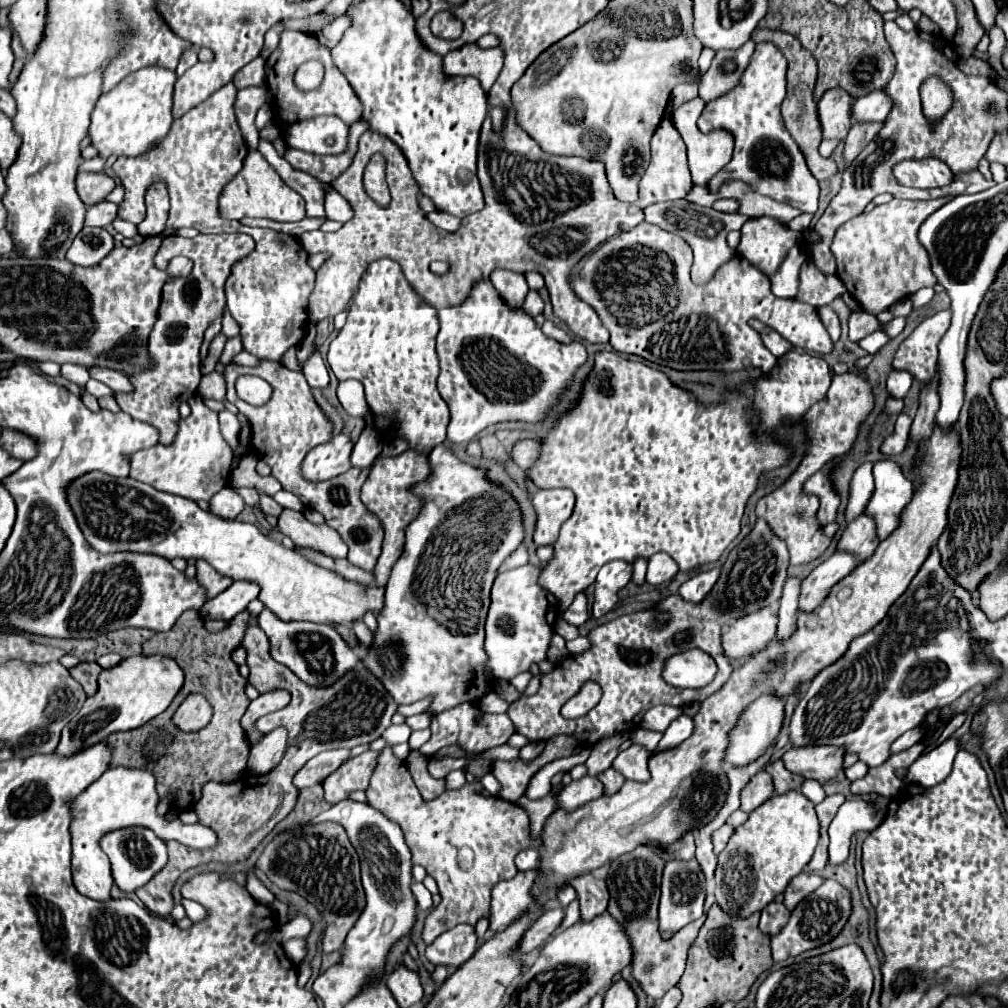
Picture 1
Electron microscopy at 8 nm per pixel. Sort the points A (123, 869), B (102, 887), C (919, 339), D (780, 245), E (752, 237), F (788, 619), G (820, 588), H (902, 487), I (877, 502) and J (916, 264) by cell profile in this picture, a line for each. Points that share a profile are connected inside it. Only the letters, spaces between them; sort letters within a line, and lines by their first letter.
A
B
C
D E
F
G
H I
J

